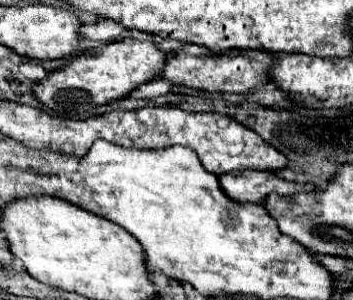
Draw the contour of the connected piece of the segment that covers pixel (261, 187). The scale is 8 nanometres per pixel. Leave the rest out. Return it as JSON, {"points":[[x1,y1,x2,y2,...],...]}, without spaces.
{"points":[[243,170,233,174,221,174,219,184,223,192,237,204,261,204,269,192,277,192,281,196,291,196,297,192,305,192,305,188,315,188,313,184,297,184,283,178,277,178,273,172,263,170]]}

